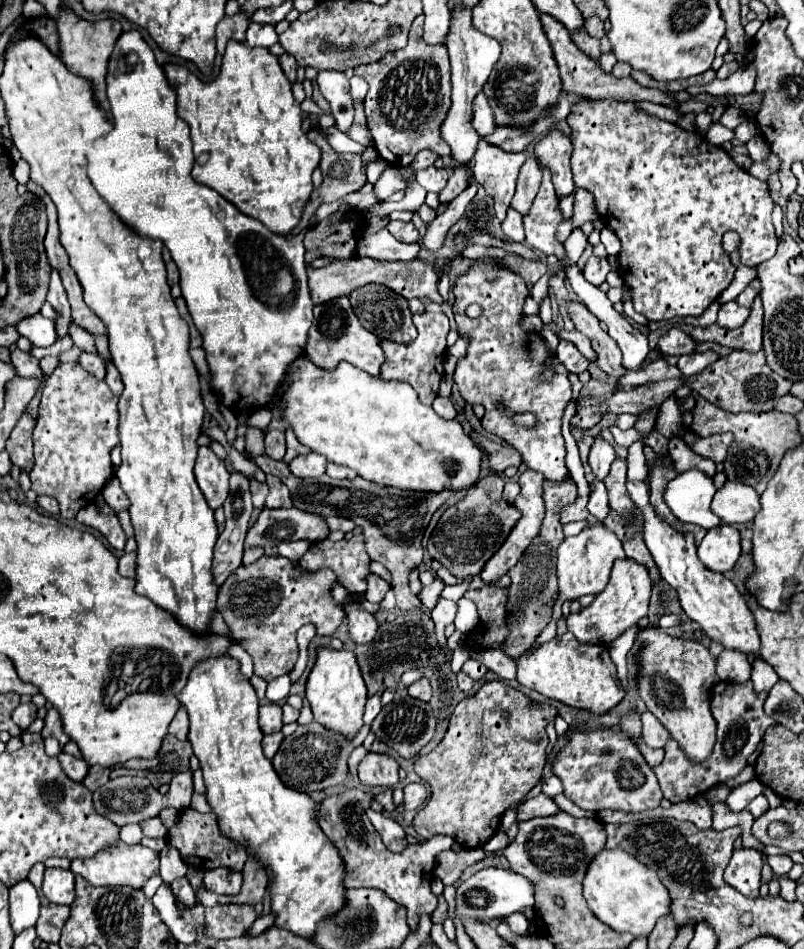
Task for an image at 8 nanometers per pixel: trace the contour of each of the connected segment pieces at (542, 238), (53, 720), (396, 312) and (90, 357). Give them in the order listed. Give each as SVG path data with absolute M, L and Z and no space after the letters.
M542 169L542 185L534 199L534 205L530 213L524 217L524 229L526 229L526 243L538 251L556 253L558 259L564 259L564 247L554 239L554 233L562 221L562 213L558 211L558 199L554 197L554 185L552 175L548 169Z
M52 707L52 709L48 709L46 725L44 725L44 729L42 729L42 737L44 737L44 739L46 739L46 737L56 737L56 739L60 741L60 745L62 745L62 747L70 741L70 737L66 737L66 733L64 733L64 729L62 729L60 713L58 713L54 707Z
M368 285L368 287L356 289L350 295L350 303L364 329L376 333L378 337L382 337L386 341L394 341L394 343L414 341L416 329L412 323L412 313L408 309L408 301L404 297L398 297L398 293L392 293L390 289L380 287L380 285Z
M82 353L80 355L80 365L86 371L90 371L96 379L104 379L106 377L106 365L104 365L104 361L98 355L94 355L94 353Z

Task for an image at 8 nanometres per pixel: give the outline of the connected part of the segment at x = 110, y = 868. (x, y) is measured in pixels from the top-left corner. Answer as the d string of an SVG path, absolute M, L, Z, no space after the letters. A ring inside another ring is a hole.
M116 841L114 845L108 845L106 849L98 851L94 857L74 859L70 865L70 871L76 875L82 875L92 885L104 885L104 887L116 887L116 885L130 885L134 889L144 887L144 883L158 873L158 853L142 847L142 845L126 845L124 841Z

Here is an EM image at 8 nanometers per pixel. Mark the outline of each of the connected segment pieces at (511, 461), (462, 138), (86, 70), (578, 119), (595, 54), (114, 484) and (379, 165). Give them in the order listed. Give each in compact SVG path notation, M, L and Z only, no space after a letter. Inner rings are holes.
M472 431L472 439L474 441L480 441L482 447L486 449L488 453L488 459L490 459L490 465L494 471L502 473L506 467L510 465L520 465L522 463L522 455L518 451L514 451L510 445L504 445L504 443L496 443L496 441L490 441L486 437L480 437L478 433Z
M456 5L452 9L446 49L448 49L450 65L452 65L452 107L448 111L446 121L442 123L442 139L450 145L452 157L456 159L456 163L462 163L462 161L470 161L478 149L480 137L476 135L476 131L472 127L472 103L474 103L476 93L482 91L494 63L500 57L500 45L498 45L498 41L486 37L472 25L470 9L466 9L464 5Z
M60 11L60 17L54 19L60 33L60 53L62 63L70 67L70 71L78 77L88 79L94 83L94 95L98 97L98 105L102 105L104 111L110 109L106 103L106 65L110 59L110 53L114 51L114 41L122 35L122 27L114 19L104 19L98 23L88 23L80 17L76 17L72 11Z
M596 99L596 101L588 101L588 103L578 103L572 107L570 115L566 117L572 133L570 133L570 139L572 139L572 173L574 173L574 183L576 187L582 187L586 191L590 191L594 195L594 203L596 203L596 211L600 215L600 219L604 221L604 225L608 229L612 229L620 243L622 243L622 249L618 253L618 275L622 277L622 281L626 283L626 287L630 289L632 293L632 303L634 303L634 309L638 313L642 313L648 321L662 321L662 319L672 319L672 317L686 317L686 315L702 315L704 309L716 301L720 297L720 293L730 285L730 281L734 279L734 271L736 267L732 265L730 261L730 255L722 249L722 235L726 231L736 231L740 235L740 247L738 247L738 253L740 253L740 263L742 265L748 265L748 267L756 267L760 265L762 261L770 259L774 253L776 253L776 245L778 245L778 239L774 235L774 225L772 225L772 209L774 209L774 201L770 197L770 191L768 191L768 185L756 177L752 177L746 169L738 167L732 157L722 149L722 147L716 147L712 143L708 143L706 137L702 135L696 135L694 131L686 131L674 123L668 123L668 121L662 121L646 111L642 111L640 107L636 107L634 103L628 103L628 101L614 101L614 99Z
M584 29L574 31L574 33L570 35L570 39L578 45L580 51L584 51L586 55L590 55L592 59L598 59L598 57L600 57L600 41L594 39L594 37L590 37Z
M116 477L108 481L108 485L102 491L102 497L106 499L108 507L112 507L116 513L120 513L120 511L124 511L124 509L130 507L130 501L128 501L126 493L122 491L122 487L118 485L118 479Z
M380 159L380 161L372 161L369 162L366 166L366 177L368 177L368 181L370 183L376 183L378 181L378 177L382 175L382 171L386 169L388 165Z

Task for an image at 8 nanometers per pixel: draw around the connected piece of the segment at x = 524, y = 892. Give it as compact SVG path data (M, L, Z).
M488 867L466 879L464 883L458 885L456 889L456 915L458 919L502 919L506 915L512 915L516 911L524 909L534 909L536 899L534 899L534 885L526 877L510 871L510 869L498 869L498 867Z

